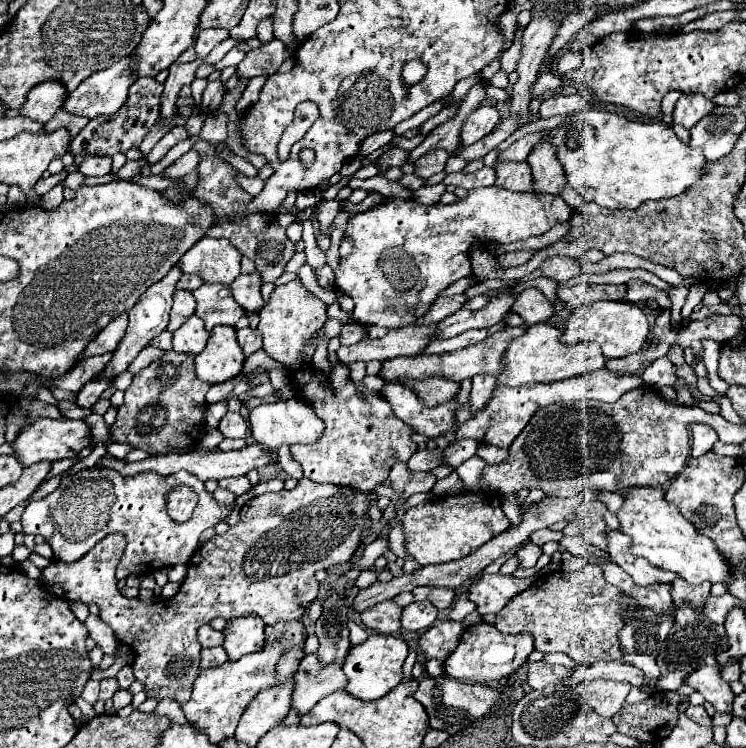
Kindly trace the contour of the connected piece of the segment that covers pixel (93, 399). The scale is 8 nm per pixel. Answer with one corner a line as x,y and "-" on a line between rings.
104,378
100,381
90,381
77,395
76,404
89,408
99,401
101,394
110,386
113,378

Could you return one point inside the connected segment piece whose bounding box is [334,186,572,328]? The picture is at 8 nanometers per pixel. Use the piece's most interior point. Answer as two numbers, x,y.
404,253

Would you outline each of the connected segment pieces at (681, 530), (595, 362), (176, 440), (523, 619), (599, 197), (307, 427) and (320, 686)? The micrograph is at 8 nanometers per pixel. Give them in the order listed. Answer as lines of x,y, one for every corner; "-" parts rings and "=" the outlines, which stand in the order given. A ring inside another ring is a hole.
636,486
636,488
628,488
622,492
624,496
624,504
622,508
616,512
618,520
620,520
620,532
628,534
632,538
632,554
636,556
642,556
646,558
652,566
656,568
662,568
662,570
670,570
670,572
676,572
680,574
686,582
690,584
702,584
704,580
716,584
716,582
722,582
722,584
728,584
728,578
730,578
730,566
728,562
724,560
724,556
716,550
716,544
708,542
706,536
698,534
694,524
690,524
680,512
678,512
678,506
674,506
672,502
668,502
664,498
664,490
662,488
650,488
650,486
=
534,324
528,326
526,334
514,338
504,352
504,368
496,376
496,386
522,386
522,384
536,384
536,382
558,382
582,374
596,372
604,366
604,356
600,348
592,342
582,344
562,344
560,330
550,324
=
174,350
164,352
162,360
152,362
140,370
130,388
126,390
124,404
118,410
118,418
112,426
116,442
128,442
136,448
164,454
180,448
200,446
200,426
204,426
204,394
210,386
196,378
194,358
176,354
=
590,562
576,572
546,572
528,590
512,598
496,616
494,626
504,634
528,632
534,636
534,648
542,654
564,652
578,664
620,660
618,632
626,616
626,608
620,606
620,596
622,592
604,580
600,566
=
584,110
570,114
554,132
550,142
556,148
556,156
564,168
568,184
582,194
584,200
592,200
608,210
632,210
646,200
662,200
678,196
688,190
692,182
700,178
702,166
706,162
704,156
694,154
694,150
684,144
670,126
666,124
638,124
626,118
618,118
614,112
604,110
=
286,398
268,406
256,406
250,412
250,430
252,436
258,444
270,448
272,452
278,450
280,444
312,444
316,442
316,438
320,438
322,430
324,430
324,422
314,414
314,410
306,404
302,404
296,398
=
314,654
304,656
304,662
300,662
300,670
296,672
296,690
292,694
292,706
300,710
300,714
306,714
318,704
318,700
344,688
348,684
348,678
342,666
344,664
322,666

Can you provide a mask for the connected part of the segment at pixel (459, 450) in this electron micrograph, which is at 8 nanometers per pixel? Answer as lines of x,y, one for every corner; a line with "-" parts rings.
464,438
464,440
456,440
454,444
450,444
444,454
448,454
448,466
452,468
458,468
464,460
472,458
476,454
476,448
478,448
478,442
476,440
470,440
470,438

